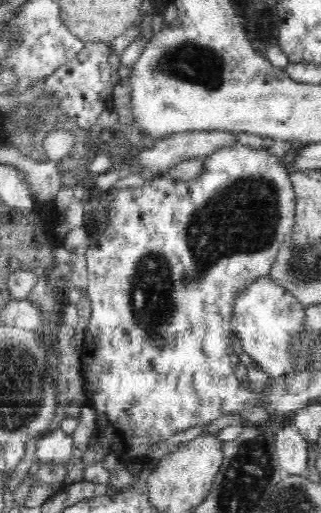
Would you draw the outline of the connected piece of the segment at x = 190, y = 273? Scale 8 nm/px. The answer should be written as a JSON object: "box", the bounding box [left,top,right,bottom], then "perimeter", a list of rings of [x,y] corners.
{"box":[80,141,296,465],"perimeter":[[[235,141],[230,145],[223,145],[219,149],[215,149],[208,154],[207,157],[203,159],[203,170],[199,174],[199,178],[191,180],[191,182],[181,182],[180,180],[175,181],[168,178],[156,178],[156,177],[147,177],[147,182],[143,183],[142,186],[137,188],[127,188],[127,189],[112,189],[108,194],[108,202],[110,208],[110,217],[109,225],[107,230],[101,234],[101,236],[96,238],[96,242],[91,245],[86,251],[86,262],[87,262],[87,271],[88,271],[88,283],[87,283],[87,293],[86,295],[90,299],[90,303],[93,304],[93,314],[90,314],[89,324],[84,330],[84,343],[82,344],[82,349],[80,352],[81,362],[83,363],[83,374],[85,381],[85,396],[88,400],[91,400],[93,408],[96,412],[96,430],[95,436],[96,440],[90,442],[91,448],[93,450],[101,450],[105,452],[105,455],[113,454],[113,456],[118,458],[120,463],[129,463],[129,465],[135,465],[136,463],[141,462],[141,457],[149,454],[151,450],[161,441],[170,438],[173,434],[186,431],[189,428],[194,428],[195,426],[205,426],[221,418],[221,416],[227,416],[227,414],[234,414],[237,410],[241,408],[253,408],[259,404],[259,398],[261,398],[261,393],[259,392],[248,392],[244,391],[241,386],[241,381],[239,378],[234,375],[235,369],[231,366],[231,360],[228,359],[229,354],[227,353],[227,348],[232,344],[231,339],[231,327],[228,326],[228,320],[230,319],[230,314],[232,312],[232,298],[235,297],[235,294],[238,293],[245,285],[250,283],[255,277],[263,276],[268,274],[271,268],[271,264],[275,262],[277,252],[279,248],[283,246],[285,238],[289,236],[289,233],[293,231],[295,222],[295,211],[296,211],[296,194],[291,182],[289,182],[289,176],[285,172],[285,168],[281,164],[277,164],[277,156],[273,154],[267,154],[265,150],[251,150],[247,146],[241,146],[241,143]]]}

